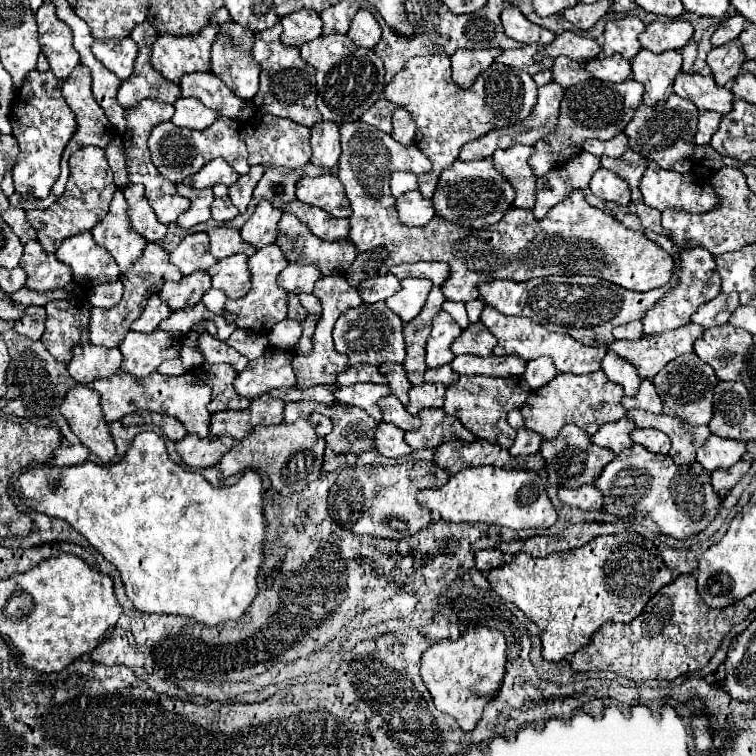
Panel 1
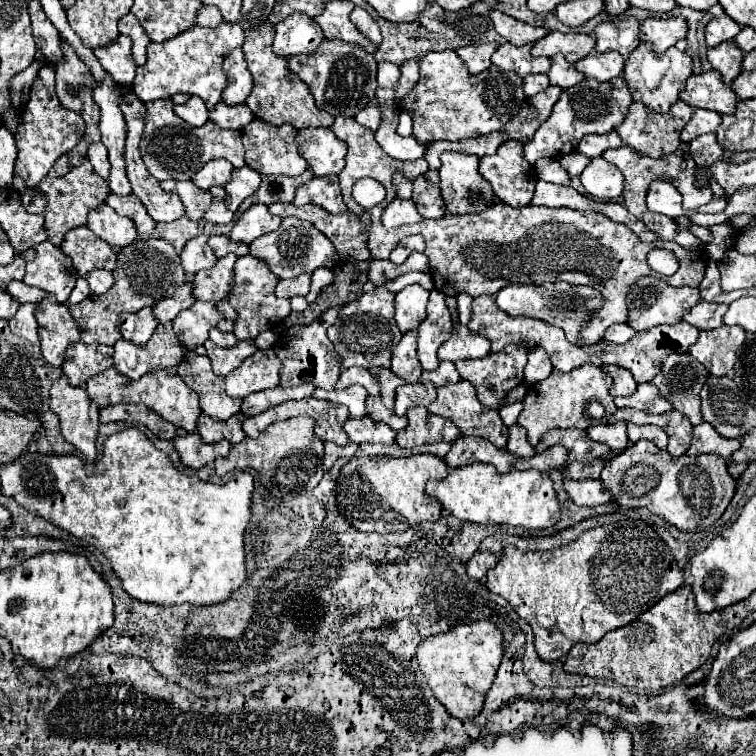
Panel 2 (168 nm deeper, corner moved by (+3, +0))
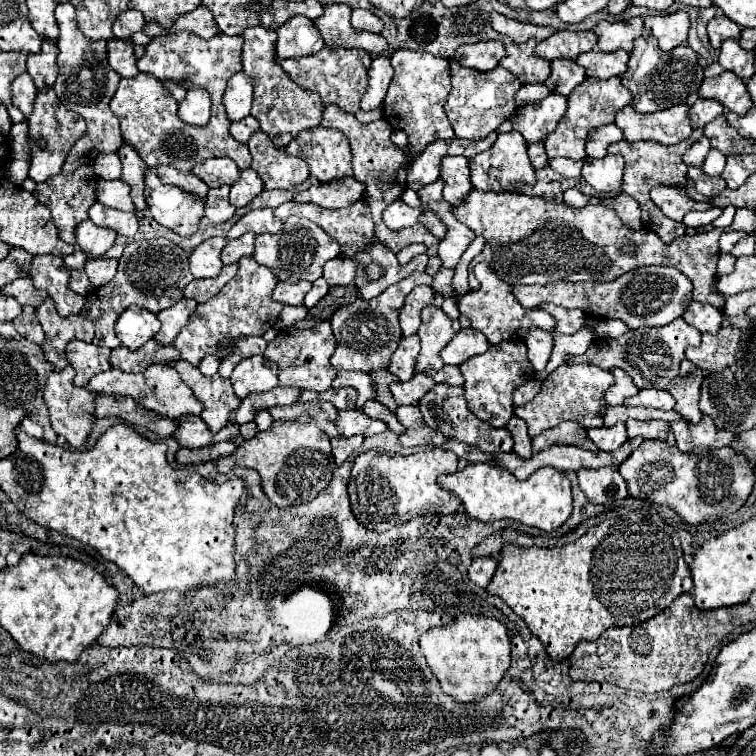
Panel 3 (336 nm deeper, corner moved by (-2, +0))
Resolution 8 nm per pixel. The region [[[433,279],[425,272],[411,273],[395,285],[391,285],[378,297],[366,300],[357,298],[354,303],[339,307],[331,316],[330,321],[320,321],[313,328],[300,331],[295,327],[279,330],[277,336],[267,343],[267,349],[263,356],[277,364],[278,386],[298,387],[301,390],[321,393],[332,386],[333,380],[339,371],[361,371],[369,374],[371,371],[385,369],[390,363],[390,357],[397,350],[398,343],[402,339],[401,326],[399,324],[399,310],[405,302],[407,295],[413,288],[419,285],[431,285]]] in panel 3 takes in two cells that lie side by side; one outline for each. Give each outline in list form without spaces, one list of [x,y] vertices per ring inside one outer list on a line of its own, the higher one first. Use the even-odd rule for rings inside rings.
[[[425,272],[411,273],[374,299],[357,298],[354,303],[339,307],[330,319],[330,327],[337,343],[330,360],[331,366],[338,372],[354,370],[367,374],[374,370],[385,369],[402,339],[399,310],[401,310],[405,298],[413,291],[413,288],[419,285],[430,286],[432,282],[431,275]]]
[[[320,321],[313,328],[304,331],[292,326],[278,332],[277,336],[267,343],[267,349],[263,353],[265,358],[277,364],[278,386],[310,389],[318,393],[330,389],[338,373],[330,362],[337,346],[330,321]]]

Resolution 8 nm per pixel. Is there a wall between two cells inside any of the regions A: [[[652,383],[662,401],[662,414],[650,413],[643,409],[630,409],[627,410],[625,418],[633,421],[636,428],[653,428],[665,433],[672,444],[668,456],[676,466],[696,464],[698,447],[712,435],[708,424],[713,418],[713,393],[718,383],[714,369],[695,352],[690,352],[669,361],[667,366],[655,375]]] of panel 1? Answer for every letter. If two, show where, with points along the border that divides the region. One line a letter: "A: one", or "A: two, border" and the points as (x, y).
A: two, border (662, 414), (679, 416), (694, 425), (707, 426)

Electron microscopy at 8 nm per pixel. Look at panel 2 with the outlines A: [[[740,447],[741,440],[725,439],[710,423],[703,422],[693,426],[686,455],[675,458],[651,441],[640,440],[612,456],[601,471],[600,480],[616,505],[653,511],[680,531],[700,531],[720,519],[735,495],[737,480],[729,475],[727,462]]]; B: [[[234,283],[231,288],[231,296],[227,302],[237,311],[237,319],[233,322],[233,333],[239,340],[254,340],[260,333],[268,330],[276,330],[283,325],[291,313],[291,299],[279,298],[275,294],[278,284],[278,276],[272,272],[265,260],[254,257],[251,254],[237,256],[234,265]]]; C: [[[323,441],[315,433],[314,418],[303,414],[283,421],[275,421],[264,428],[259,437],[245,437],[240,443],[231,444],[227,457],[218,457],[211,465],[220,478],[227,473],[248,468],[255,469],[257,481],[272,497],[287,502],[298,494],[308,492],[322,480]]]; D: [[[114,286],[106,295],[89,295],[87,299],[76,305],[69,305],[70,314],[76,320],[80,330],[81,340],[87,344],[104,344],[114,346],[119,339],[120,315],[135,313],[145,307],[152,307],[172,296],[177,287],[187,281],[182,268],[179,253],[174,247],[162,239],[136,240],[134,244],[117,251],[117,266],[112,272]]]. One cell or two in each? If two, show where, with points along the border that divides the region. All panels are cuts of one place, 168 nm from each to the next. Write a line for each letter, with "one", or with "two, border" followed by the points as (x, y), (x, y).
A: two, border (687, 454), (713, 453), (727, 461)
B: one
C: one
D: one

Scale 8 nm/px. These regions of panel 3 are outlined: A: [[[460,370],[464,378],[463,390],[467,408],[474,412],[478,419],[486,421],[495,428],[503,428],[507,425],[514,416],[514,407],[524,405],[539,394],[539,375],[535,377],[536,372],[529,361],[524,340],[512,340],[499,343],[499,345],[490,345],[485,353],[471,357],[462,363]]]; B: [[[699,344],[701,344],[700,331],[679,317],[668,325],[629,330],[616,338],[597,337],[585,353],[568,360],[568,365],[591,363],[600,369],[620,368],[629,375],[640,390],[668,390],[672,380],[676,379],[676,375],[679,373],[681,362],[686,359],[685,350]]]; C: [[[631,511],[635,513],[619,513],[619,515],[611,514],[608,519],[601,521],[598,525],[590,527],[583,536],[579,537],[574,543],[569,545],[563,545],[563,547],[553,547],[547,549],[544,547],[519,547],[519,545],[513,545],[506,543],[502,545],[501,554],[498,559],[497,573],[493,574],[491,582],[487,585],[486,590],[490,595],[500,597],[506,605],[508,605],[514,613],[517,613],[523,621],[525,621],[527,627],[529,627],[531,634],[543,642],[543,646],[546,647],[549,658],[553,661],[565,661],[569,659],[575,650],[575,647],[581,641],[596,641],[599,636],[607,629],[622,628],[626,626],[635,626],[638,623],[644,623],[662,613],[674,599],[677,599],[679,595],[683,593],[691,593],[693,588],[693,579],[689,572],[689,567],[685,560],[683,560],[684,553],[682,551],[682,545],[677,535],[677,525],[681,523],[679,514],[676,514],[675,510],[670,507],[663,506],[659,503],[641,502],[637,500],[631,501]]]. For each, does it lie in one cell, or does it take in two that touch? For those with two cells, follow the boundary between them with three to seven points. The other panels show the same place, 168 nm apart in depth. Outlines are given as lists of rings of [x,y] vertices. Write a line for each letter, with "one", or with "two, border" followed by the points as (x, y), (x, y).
A: two, border (535, 377), (522, 382), (513, 391), (512, 401), (514, 406)
B: one
C: one

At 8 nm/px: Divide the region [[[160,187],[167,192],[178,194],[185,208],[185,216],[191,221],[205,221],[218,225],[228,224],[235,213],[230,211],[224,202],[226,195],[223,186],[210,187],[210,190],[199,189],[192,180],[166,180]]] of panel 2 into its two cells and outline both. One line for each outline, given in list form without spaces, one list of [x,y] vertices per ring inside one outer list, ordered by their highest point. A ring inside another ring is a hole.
[[[166,180],[160,182],[160,187],[167,192],[178,194],[185,208],[185,216],[191,221],[201,221],[204,212],[212,204],[210,190],[199,189],[192,180]]]
[[[223,186],[210,187],[212,194],[212,204],[210,208],[204,212],[204,220],[218,225],[228,224],[232,221],[235,213],[230,211],[224,202],[226,195]]]

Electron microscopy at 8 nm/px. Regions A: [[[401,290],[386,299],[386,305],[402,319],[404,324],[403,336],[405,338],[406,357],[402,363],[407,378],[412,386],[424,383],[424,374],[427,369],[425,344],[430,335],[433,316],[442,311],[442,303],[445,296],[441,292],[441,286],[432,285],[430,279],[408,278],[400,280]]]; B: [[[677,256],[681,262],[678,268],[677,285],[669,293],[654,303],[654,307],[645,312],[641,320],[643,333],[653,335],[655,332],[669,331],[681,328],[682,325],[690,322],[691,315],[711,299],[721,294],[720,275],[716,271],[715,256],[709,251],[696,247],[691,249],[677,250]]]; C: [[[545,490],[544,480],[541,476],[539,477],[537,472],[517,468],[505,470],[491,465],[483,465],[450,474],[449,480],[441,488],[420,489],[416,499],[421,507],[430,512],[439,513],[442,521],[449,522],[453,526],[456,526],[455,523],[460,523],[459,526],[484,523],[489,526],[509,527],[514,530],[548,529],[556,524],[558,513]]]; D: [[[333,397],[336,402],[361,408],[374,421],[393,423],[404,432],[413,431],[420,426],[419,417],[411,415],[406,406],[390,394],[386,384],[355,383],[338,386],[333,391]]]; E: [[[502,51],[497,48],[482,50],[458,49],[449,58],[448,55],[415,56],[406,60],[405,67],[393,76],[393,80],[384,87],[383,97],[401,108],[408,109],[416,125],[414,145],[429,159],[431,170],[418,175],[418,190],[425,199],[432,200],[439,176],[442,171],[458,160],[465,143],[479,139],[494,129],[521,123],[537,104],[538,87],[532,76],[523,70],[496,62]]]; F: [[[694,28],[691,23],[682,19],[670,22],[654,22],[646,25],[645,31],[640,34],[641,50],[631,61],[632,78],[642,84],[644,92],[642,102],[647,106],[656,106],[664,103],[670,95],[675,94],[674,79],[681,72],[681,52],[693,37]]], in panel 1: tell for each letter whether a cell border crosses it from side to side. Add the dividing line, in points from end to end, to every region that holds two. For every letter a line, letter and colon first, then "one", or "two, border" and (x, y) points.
A: two, border (432, 285), (421, 310), (404, 324)
B: one
C: one
D: two, border (389, 394), (386, 394), (377, 402), (382, 419)
E: two, border (450, 58), (451, 78), (461, 87), (468, 87), (484, 70), (495, 62)
F: two, border (642, 48), (648, 48), (657, 53), (668, 49), (679, 50)

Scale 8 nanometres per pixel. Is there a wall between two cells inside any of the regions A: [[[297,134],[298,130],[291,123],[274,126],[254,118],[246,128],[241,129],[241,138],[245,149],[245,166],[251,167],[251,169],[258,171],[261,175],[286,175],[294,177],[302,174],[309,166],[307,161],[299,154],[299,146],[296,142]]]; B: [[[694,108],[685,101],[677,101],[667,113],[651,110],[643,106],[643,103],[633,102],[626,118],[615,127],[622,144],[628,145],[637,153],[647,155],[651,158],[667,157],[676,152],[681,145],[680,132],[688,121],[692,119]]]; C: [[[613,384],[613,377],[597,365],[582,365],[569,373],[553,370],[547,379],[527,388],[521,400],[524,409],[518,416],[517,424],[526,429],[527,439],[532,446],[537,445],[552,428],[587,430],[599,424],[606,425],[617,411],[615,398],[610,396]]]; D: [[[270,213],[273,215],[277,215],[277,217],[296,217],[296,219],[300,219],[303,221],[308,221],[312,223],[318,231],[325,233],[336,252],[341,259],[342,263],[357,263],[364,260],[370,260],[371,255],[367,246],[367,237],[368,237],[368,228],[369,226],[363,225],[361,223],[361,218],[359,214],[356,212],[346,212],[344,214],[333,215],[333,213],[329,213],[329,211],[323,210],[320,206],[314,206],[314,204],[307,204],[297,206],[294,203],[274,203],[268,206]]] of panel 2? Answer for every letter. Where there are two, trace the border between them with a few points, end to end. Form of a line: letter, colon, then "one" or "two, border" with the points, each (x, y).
A: one
B: one
C: one
D: one

